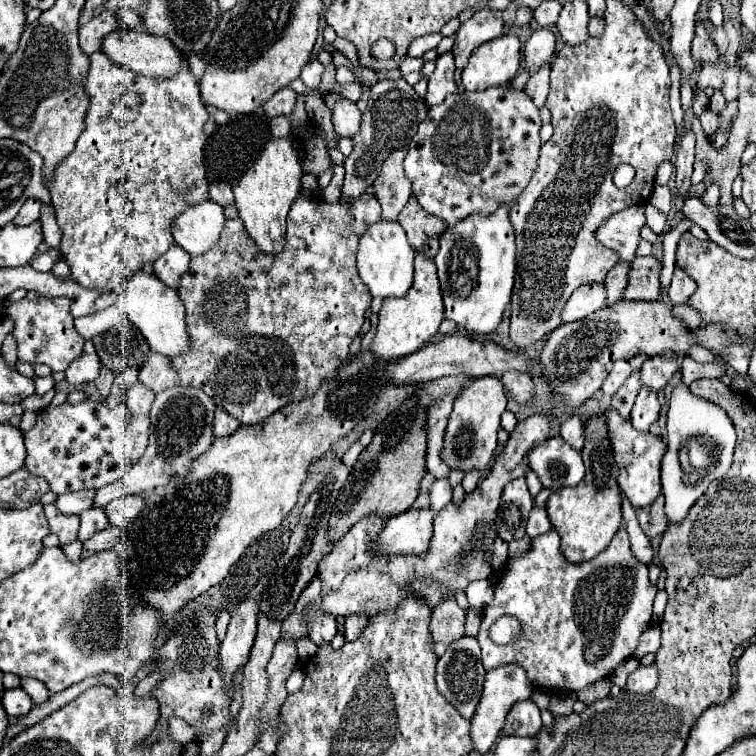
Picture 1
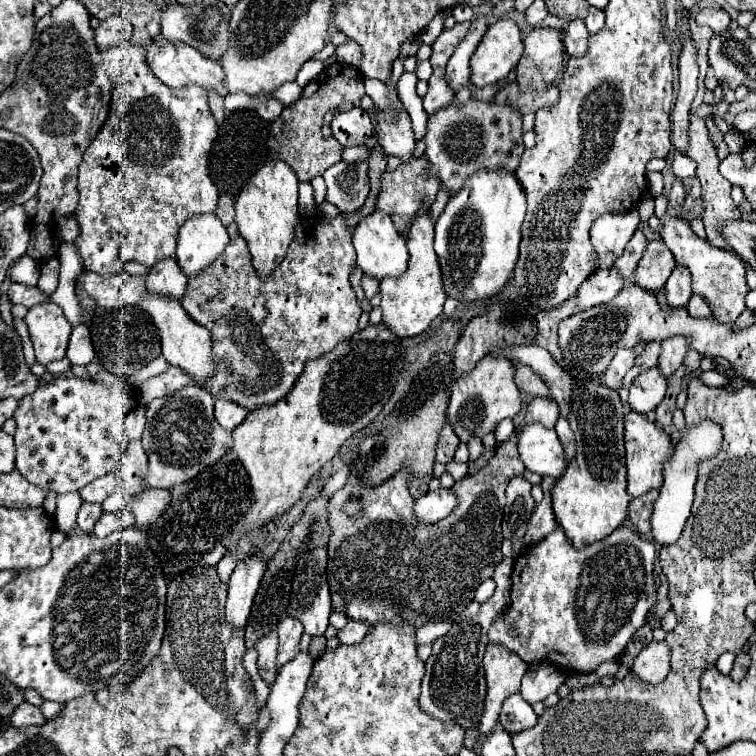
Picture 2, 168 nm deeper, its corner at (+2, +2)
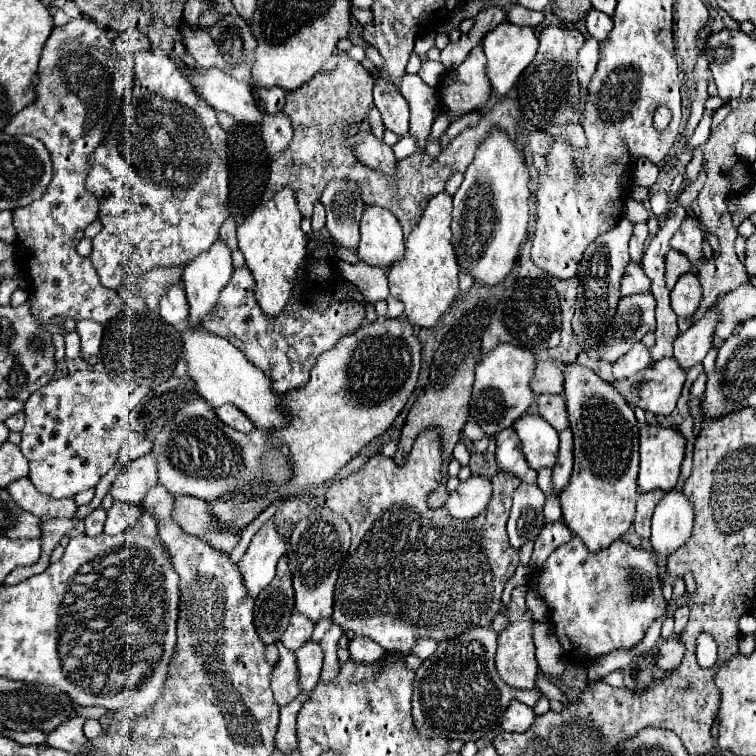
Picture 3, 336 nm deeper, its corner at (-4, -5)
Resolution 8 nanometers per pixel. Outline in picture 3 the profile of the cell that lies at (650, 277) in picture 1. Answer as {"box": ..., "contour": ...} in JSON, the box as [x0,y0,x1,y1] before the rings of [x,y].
{"box":[666,250,692,290],"contour":[[[668,250],[668,254],[666,254],[666,286],[668,286],[668,290],[672,290],[676,280],[690,270],[692,270],[692,266],[684,254],[680,254],[676,250]]]}

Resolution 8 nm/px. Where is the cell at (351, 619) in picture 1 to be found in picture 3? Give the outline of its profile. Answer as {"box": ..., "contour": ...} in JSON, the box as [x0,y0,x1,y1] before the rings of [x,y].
{"box":[348,636,384,664],"contour":[[[354,636],[350,640],[350,646],[348,646],[348,652],[350,652],[350,658],[356,660],[356,662],[364,662],[364,664],[372,664],[372,662],[378,662],[382,656],[384,656],[384,648],[380,648],[376,642],[372,642],[370,638],[360,638],[360,636]]]}

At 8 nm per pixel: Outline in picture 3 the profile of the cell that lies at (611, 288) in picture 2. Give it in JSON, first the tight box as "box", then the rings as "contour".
{"box":[620,262,650,298],"contour":[[[630,262],[626,266],[626,272],[624,272],[624,278],[622,278],[622,284],[620,284],[620,296],[626,298],[626,296],[632,296],[632,294],[648,292],[648,290],[650,290],[650,280],[644,274],[642,266]]]}

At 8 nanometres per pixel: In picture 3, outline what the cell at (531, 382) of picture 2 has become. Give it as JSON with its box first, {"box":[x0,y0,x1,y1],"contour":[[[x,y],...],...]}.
{"box":[530,360,562,396],"contour":[[[538,360],[534,378],[530,382],[530,390],[540,396],[540,394],[562,394],[562,370],[560,362],[556,360]]]}

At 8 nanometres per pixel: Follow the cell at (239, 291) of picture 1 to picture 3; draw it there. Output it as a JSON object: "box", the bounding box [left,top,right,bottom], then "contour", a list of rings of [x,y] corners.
{"box":[204,256,366,396],"contour":[[[314,256],[306,258],[294,278],[294,286],[306,288],[306,294],[302,294],[300,300],[290,296],[284,312],[280,312],[278,316],[266,316],[254,298],[254,278],[248,266],[236,268],[228,286],[224,286],[224,290],[220,292],[220,302],[216,304],[216,310],[208,314],[208,318],[204,318],[204,328],[226,338],[230,344],[242,350],[242,354],[248,356],[256,368],[268,374],[272,382],[272,392],[276,396],[282,396],[304,386],[310,378],[310,368],[314,366],[316,358],[322,352],[330,350],[342,336],[354,334],[364,322],[366,312],[360,302],[332,298],[324,312],[314,306],[316,298],[330,296],[330,280],[334,276],[336,266],[332,266],[330,260],[320,260]]]}

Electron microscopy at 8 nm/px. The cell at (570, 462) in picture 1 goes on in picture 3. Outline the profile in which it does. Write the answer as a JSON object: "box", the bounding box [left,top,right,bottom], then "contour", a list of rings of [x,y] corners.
{"box":[512,414,558,470],"contour":[[[524,414],[512,426],[522,442],[522,452],[530,468],[542,470],[556,466],[558,432],[538,414]]]}

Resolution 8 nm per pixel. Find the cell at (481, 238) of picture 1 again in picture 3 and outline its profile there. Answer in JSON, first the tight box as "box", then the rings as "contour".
{"box":[452,130,530,286],"contour":[[[492,130],[490,136],[478,146],[474,162],[464,172],[464,182],[454,194],[452,202],[452,246],[458,258],[460,272],[470,274],[474,278],[474,284],[478,286],[496,286],[500,284],[508,272],[514,268],[520,248],[528,238],[528,224],[530,224],[530,174],[524,164],[524,156],[516,150],[516,146],[502,134],[500,130]]]}

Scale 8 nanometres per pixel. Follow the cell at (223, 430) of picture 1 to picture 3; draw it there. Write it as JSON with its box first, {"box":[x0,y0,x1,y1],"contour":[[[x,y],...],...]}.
{"box":[214,404,256,432],"contour":[[[224,404],[224,406],[220,406],[220,408],[214,408],[214,412],[216,412],[216,416],[224,422],[224,424],[228,424],[230,428],[234,428],[234,430],[238,430],[238,432],[252,432],[252,430],[256,430],[256,426],[254,426],[254,422],[242,412],[242,410],[238,410],[236,406],[232,406],[232,404]]]}

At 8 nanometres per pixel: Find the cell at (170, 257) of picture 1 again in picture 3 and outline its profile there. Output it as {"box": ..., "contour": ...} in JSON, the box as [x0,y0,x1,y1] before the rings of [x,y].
{"box":[160,282,188,331],"contour":[[[178,282],[176,286],[170,286],[168,294],[160,298],[160,316],[178,331],[182,331],[188,320],[188,300],[182,282]]]}

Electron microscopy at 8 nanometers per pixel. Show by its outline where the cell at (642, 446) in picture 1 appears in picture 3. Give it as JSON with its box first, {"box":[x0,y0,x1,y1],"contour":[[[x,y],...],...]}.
{"box":[638,424,686,494],"contour":[[[650,424],[642,426],[640,428],[640,476],[638,476],[640,492],[644,494],[652,490],[670,492],[676,486],[676,480],[680,476],[684,448],[686,448],[686,440],[676,428],[662,428]]]}

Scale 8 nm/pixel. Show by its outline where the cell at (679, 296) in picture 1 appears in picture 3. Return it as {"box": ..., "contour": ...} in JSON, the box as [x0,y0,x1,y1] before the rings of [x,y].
{"box":[670,272,702,318],"contour":[[[688,272],[688,274],[680,276],[670,298],[672,298],[672,308],[674,308],[676,316],[684,316],[684,318],[692,316],[698,310],[700,298],[702,298],[702,288],[700,288],[696,274]]]}

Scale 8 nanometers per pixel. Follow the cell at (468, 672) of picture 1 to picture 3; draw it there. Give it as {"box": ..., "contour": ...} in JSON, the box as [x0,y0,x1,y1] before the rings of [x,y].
{"box":[412,628,542,740],"contour":[[[472,628],[456,638],[450,638],[450,644],[440,642],[438,654],[450,656],[430,656],[424,660],[424,666],[416,670],[414,696],[412,696],[412,716],[414,726],[424,736],[446,736],[450,740],[480,740],[494,728],[498,728],[504,710],[510,700],[520,700],[528,706],[534,706],[542,692],[532,690],[508,690],[500,680],[494,666],[498,634],[490,628]]]}

